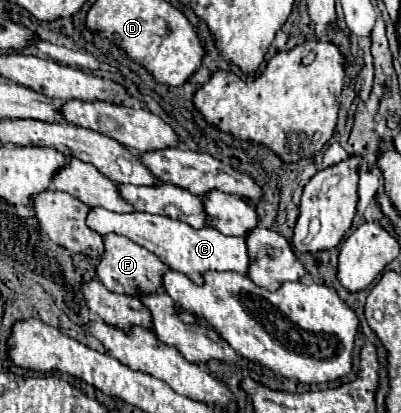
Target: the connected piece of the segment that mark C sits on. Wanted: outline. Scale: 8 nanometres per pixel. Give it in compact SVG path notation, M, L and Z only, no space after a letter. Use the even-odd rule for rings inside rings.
M92 207L88 211L86 219L88 227L94 229L100 235L106 233L118 233L134 241L136 245L152 251L158 259L164 259L170 269L180 271L192 279L192 283L200 285L202 283L202 273L204 271L238 271L246 273L250 257L246 249L246 241L242 237L232 237L232 235L222 235L214 227L202 227L194 229L184 221L164 217L164 215L150 215L142 211L132 211L132 213L116 213L108 211L104 207Z

